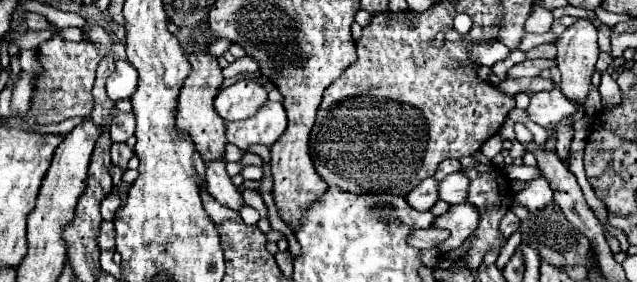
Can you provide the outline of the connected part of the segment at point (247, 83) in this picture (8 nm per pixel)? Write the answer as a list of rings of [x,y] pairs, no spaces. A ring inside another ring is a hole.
[[[240,78],[232,86],[220,90],[214,100],[214,108],[226,122],[244,120],[254,116],[266,98],[268,92],[258,82],[258,78]]]

